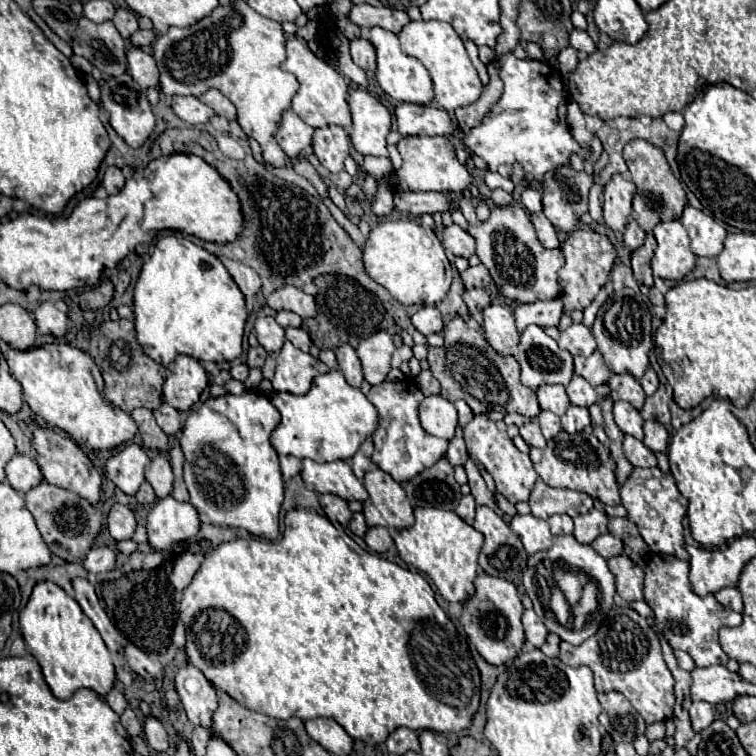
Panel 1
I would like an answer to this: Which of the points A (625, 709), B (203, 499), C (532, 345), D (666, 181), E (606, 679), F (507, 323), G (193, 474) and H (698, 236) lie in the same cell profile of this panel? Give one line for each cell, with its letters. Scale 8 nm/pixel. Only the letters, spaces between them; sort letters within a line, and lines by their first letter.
A
B G
C
D
E
F
H

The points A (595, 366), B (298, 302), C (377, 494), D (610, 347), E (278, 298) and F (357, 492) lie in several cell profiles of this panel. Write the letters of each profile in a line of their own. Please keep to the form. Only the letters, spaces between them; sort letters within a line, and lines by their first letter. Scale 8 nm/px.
A
B E
C
D
F

